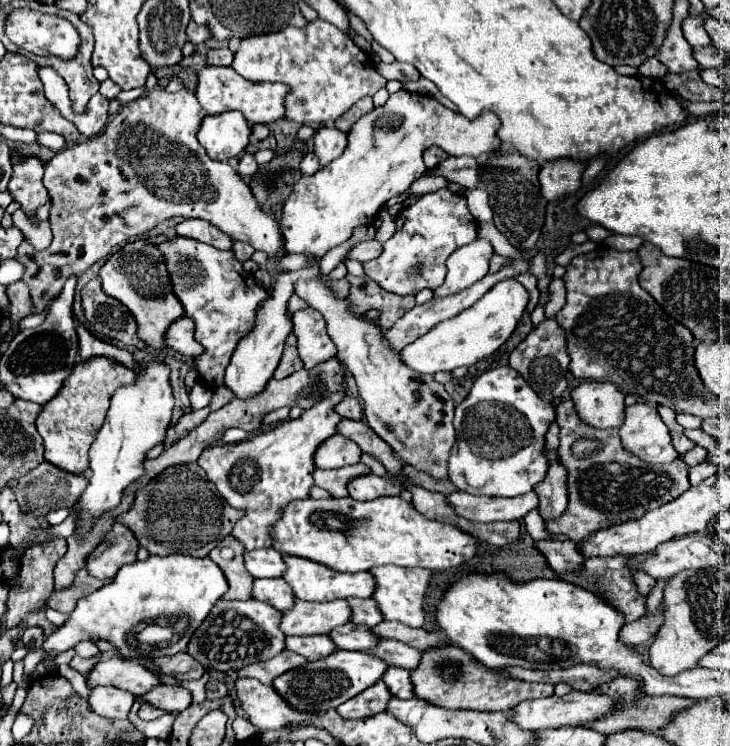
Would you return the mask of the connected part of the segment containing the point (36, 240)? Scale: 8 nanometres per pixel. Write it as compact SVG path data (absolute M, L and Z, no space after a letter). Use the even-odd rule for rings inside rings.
M18 209L18 211L12 215L12 221L14 221L14 225L24 233L24 237L26 237L36 249L46 249L46 247L50 245L52 231L50 231L48 221L32 223L22 209Z

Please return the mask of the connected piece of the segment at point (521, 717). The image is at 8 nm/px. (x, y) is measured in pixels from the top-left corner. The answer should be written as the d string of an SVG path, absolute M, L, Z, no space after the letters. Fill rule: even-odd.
M570 691L564 697L546 697L546 699L534 699L534 701L522 701L512 709L512 721L518 723L520 729L558 729L558 727L578 727L588 721L596 721L598 717L608 715L614 709L614 699L602 693L582 693L582 691Z

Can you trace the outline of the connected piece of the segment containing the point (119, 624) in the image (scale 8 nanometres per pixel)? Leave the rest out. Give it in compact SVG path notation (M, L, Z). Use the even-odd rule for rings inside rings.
M150 555L146 561L136 561L132 565L120 567L112 583L100 587L98 591L82 597L76 605L76 609L70 613L68 621L58 627L46 641L42 643L44 657L54 657L58 653L64 653L72 649L80 641L108 641L118 649L118 655L122 659L140 659L142 653L130 649L126 643L126 631L132 627L138 627L140 623L166 623L166 621L186 621L186 627L182 633L174 633L174 639L166 645L154 645L148 647L148 657L152 653L156 657L168 657L176 655L180 651L186 651L188 639L198 629L198 625L206 619L214 603L228 591L226 577L210 561L210 557L188 557L188 555ZM154 649L154 651L152 651Z

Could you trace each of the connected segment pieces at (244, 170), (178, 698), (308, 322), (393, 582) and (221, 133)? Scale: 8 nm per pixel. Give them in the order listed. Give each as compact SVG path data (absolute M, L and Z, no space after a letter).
M244 153L242 159L240 159L240 165L238 165L238 175L244 177L244 179L250 179L258 169L258 163L254 159L252 153Z
M158 683L150 693L142 695L140 701L150 703L150 705L158 705L166 713L172 713L172 711L184 711L186 707L190 707L192 695L180 683L174 683L174 685Z
M304 307L292 315L294 333L298 337L298 353L306 369L316 367L332 357L336 357L338 349L326 333L326 321L320 311L312 307Z
M384 565L378 569L370 569L374 581L376 581L376 591L372 599L376 601L382 617L386 621L400 621L410 627L422 627L424 625L424 611L422 611L422 601L428 589L428 579L432 571L428 569L406 569L406 567L396 567L396 565Z
M226 111L216 117L206 115L200 131L198 141L204 145L206 153L216 161L228 161L230 157L238 157L250 139L252 127L238 111Z

